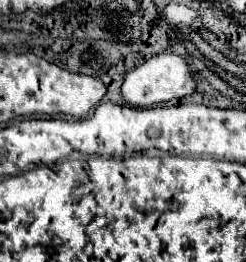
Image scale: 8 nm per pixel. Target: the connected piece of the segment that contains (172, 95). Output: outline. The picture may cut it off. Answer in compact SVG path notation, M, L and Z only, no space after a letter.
M163 53L163 55L155 55L155 57L147 59L143 65L139 65L131 73L127 73L121 91L129 105L153 107L159 103L167 103L171 99L181 99L181 97L193 95L197 91L197 83L193 79L191 67L187 65L187 61L183 57L173 55L173 53Z

